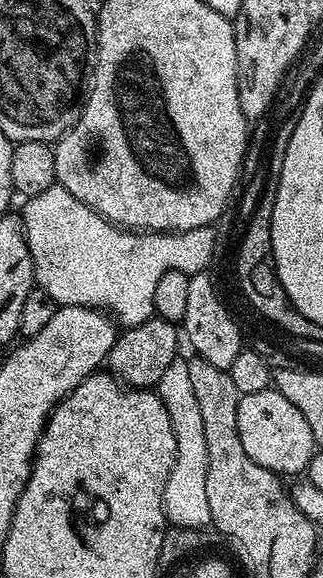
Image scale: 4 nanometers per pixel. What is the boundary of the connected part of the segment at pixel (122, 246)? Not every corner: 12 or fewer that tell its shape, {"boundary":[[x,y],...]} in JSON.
{"boundary":[[60,185],[23,203],[35,285],[121,327],[166,272],[209,269],[212,226],[133,232]]}

